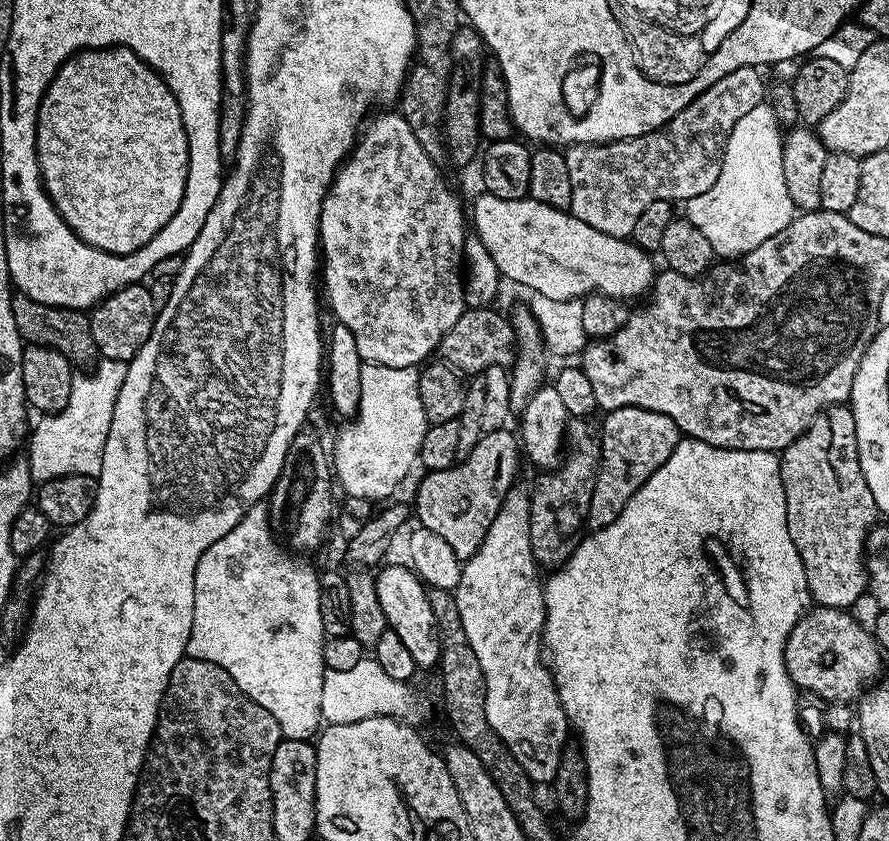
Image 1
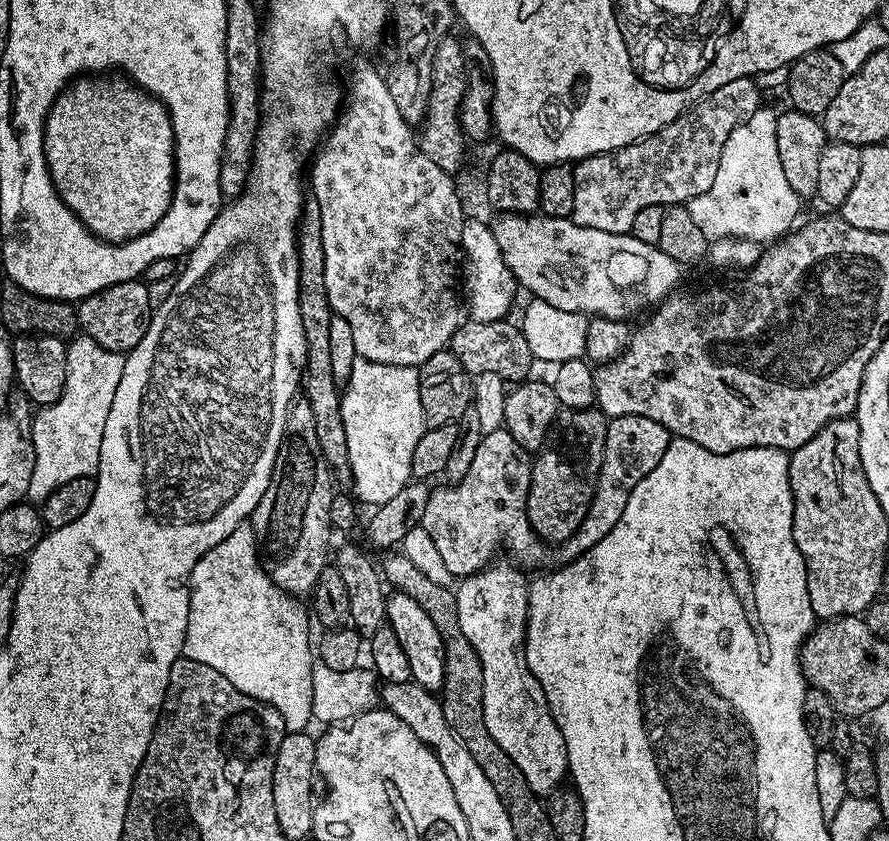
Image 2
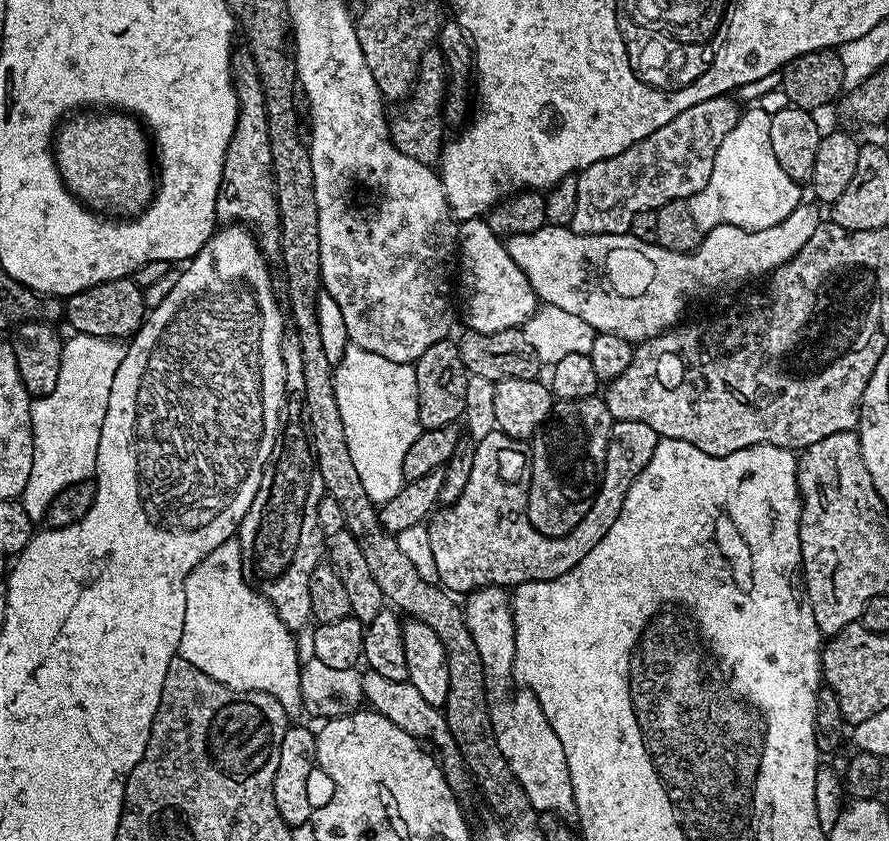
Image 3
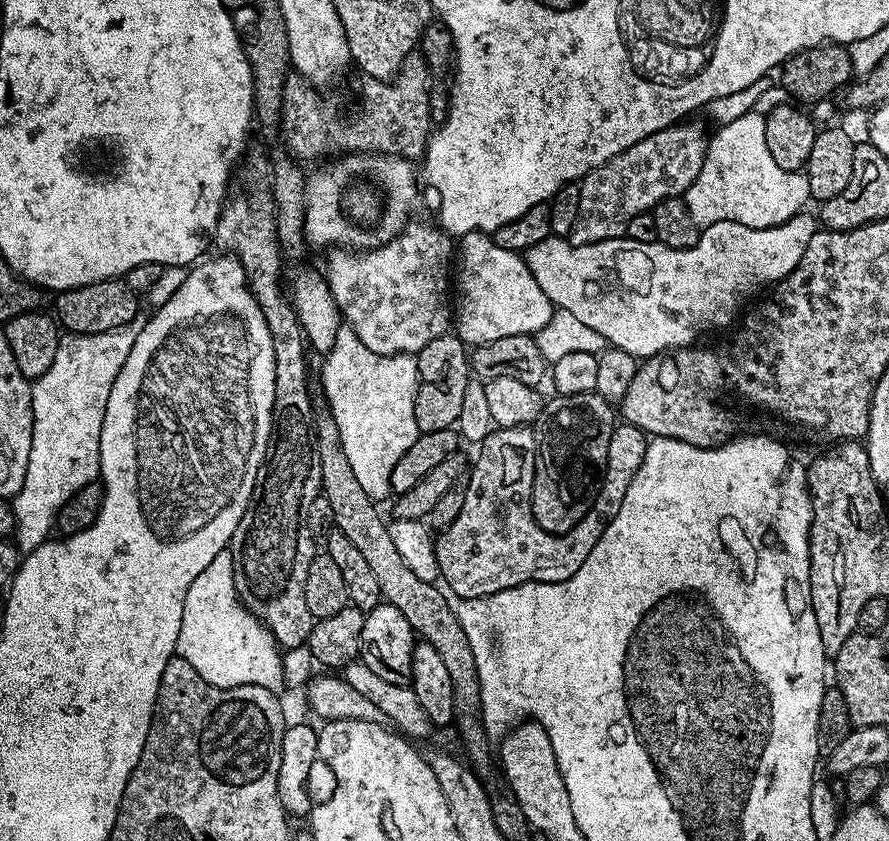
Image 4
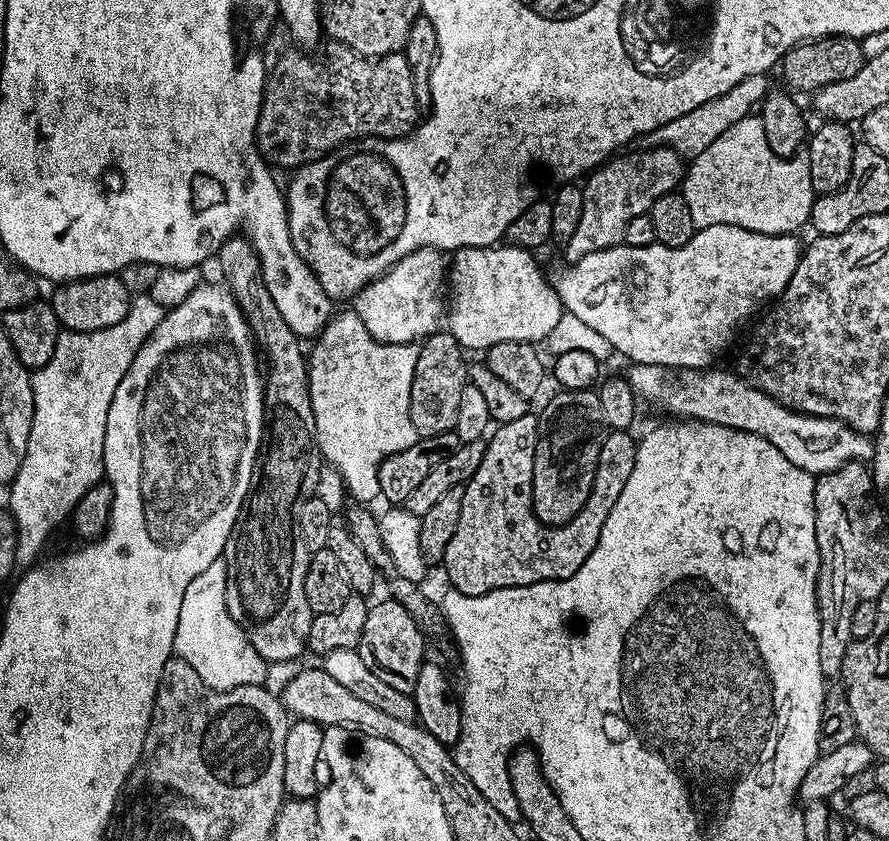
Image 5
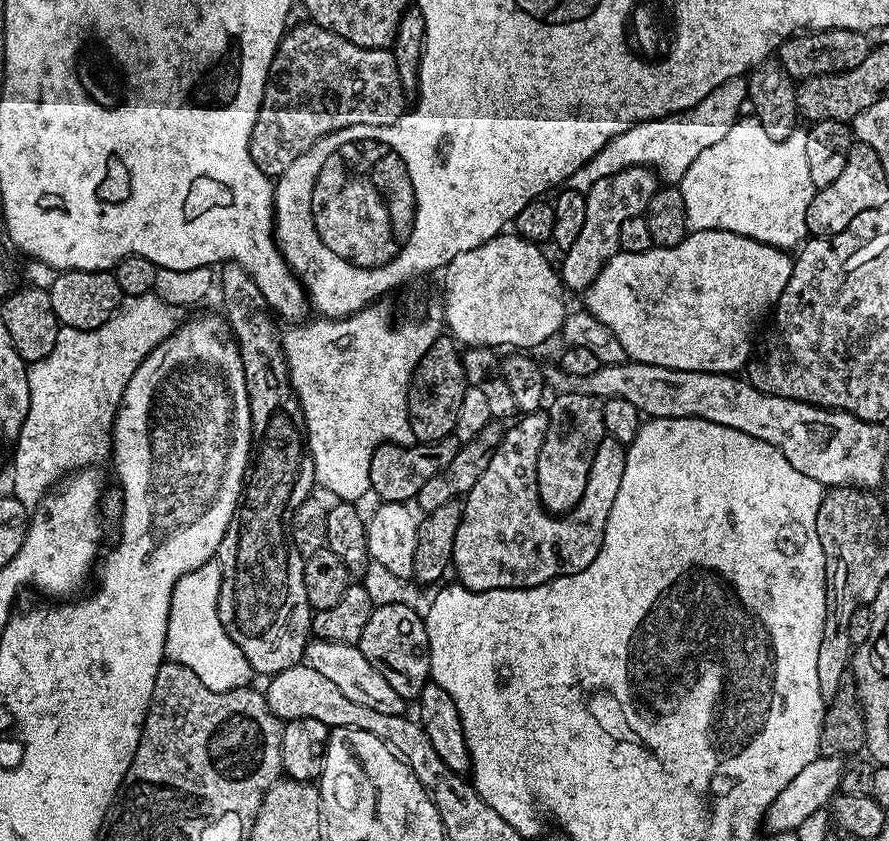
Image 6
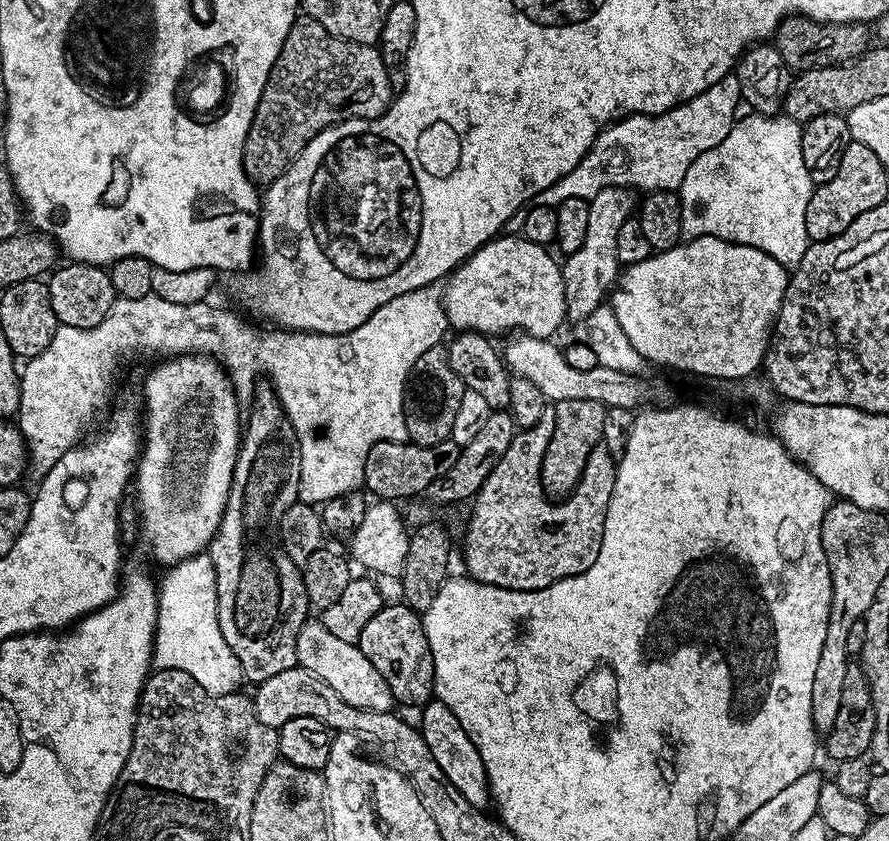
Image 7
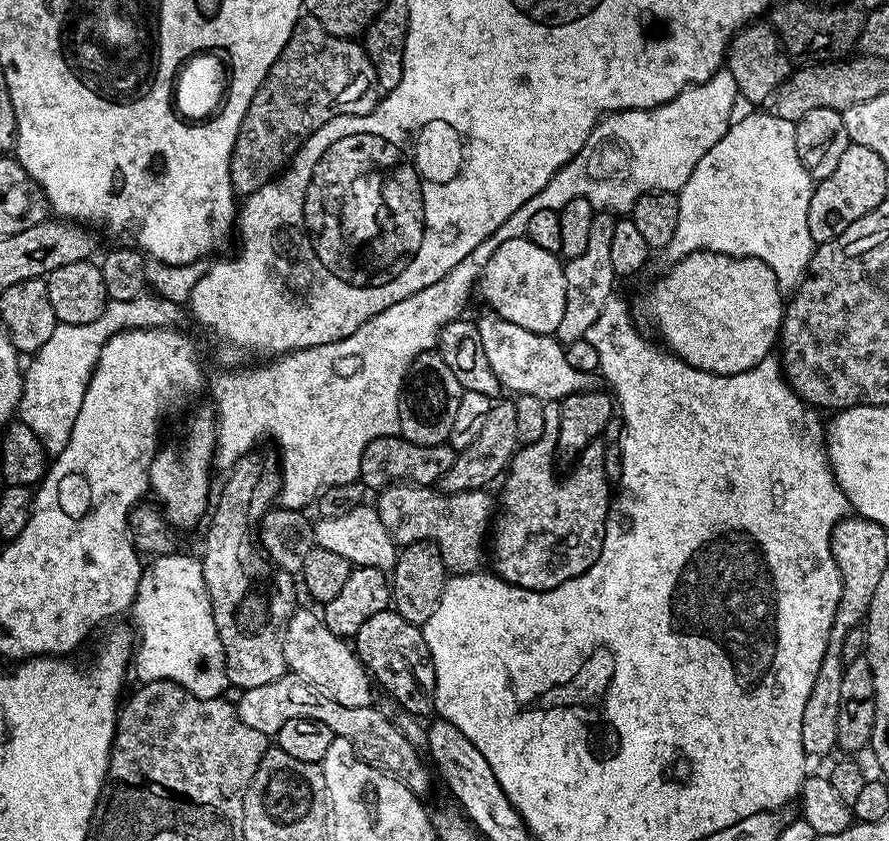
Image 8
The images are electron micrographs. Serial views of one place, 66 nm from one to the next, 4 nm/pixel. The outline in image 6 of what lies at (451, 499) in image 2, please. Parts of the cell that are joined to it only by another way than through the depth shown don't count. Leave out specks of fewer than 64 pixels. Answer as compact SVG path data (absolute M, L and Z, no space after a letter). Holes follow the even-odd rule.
M543 411L526 412L516 422L513 428L509 427L505 431L498 450L494 450L494 458L490 458L490 466L486 466L482 478L474 482L474 486L462 500L458 534L454 534L451 567L454 572L456 568L455 579L472 592L499 588L533 588L586 570L586 566L590 566L590 562L598 558L598 550L602 550L606 522L614 507L614 497L622 487L622 473L626 471L626 448L613 436L605 435L592 459L586 494L582 494L578 506L557 516L546 512L536 494L536 463L538 450L542 450L544 441L546 416Z

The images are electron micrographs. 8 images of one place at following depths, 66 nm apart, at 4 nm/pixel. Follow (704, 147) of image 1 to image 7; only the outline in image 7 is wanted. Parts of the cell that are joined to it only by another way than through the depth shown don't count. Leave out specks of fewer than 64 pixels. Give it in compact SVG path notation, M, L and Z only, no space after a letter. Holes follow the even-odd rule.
M607 188L606 190L598 190L598 194L594 194L592 199L588 201L590 218L586 229L586 239L583 240L582 246L578 250L574 250L574 254L567 256L562 264L566 316L569 321L578 322L582 318L594 314L594 310L602 307L606 297L617 283L618 273L622 268L616 261L618 258L618 226L622 226L622 222L626 222L633 215L634 200L632 204L632 195L633 193L627 188Z

